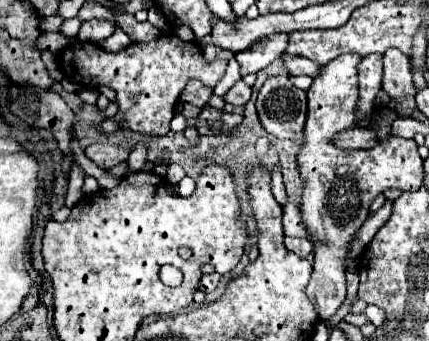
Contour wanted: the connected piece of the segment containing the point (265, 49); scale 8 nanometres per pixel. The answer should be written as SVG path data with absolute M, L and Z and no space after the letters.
M273 34L273 36L265 36L261 40L253 42L249 48L237 52L235 58L241 66L241 76L257 74L259 70L267 68L273 60L277 60L283 54L283 50L287 46L288 41L285 41L285 34Z

